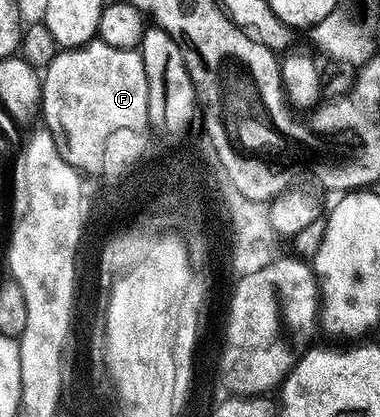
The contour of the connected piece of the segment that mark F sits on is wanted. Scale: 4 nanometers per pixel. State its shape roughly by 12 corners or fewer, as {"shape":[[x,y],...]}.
{"shape":[[99,41],[43,68],[61,156],[117,171],[145,144],[139,50]]}

